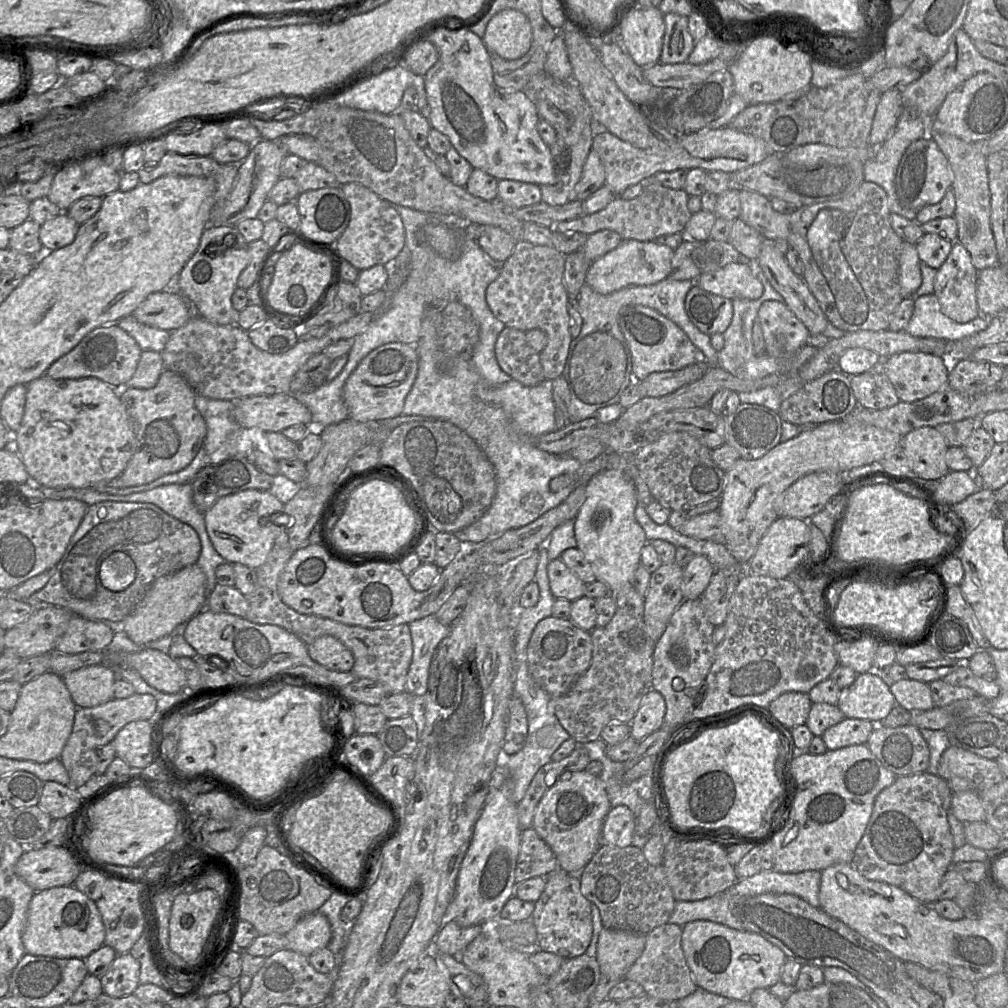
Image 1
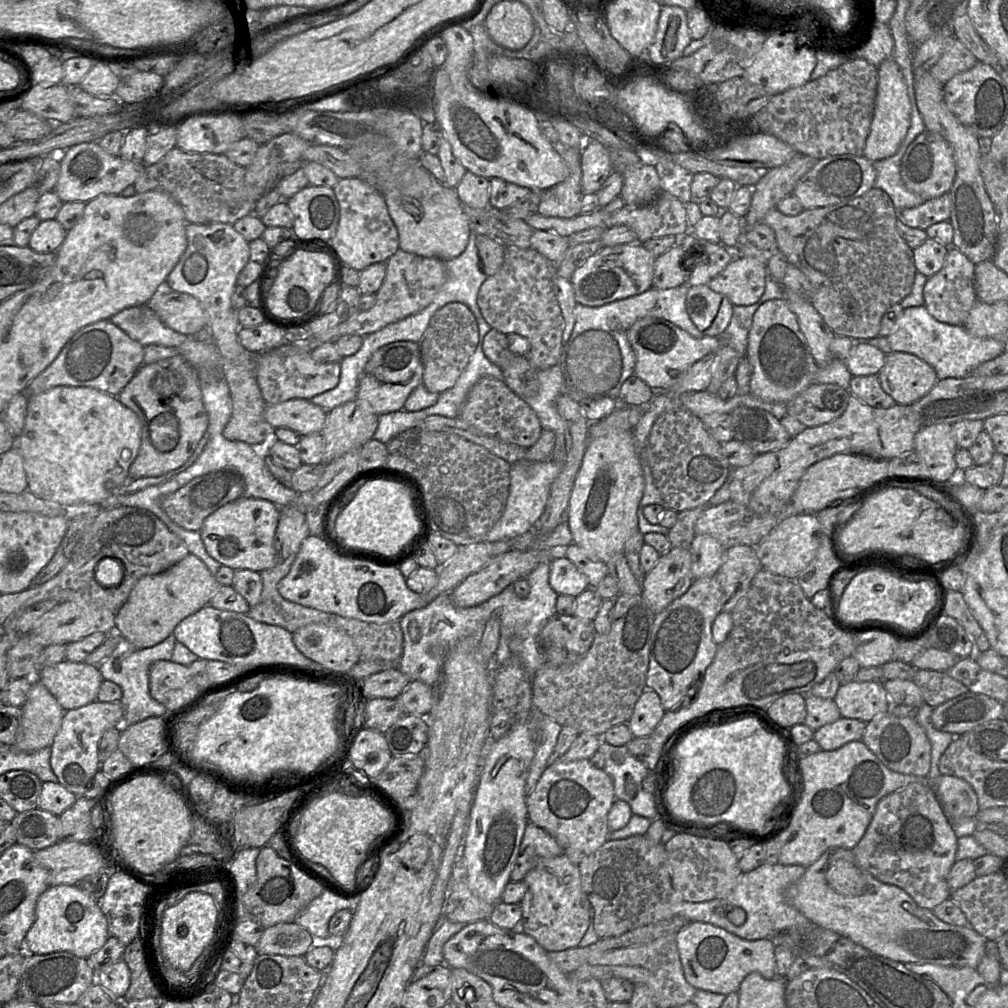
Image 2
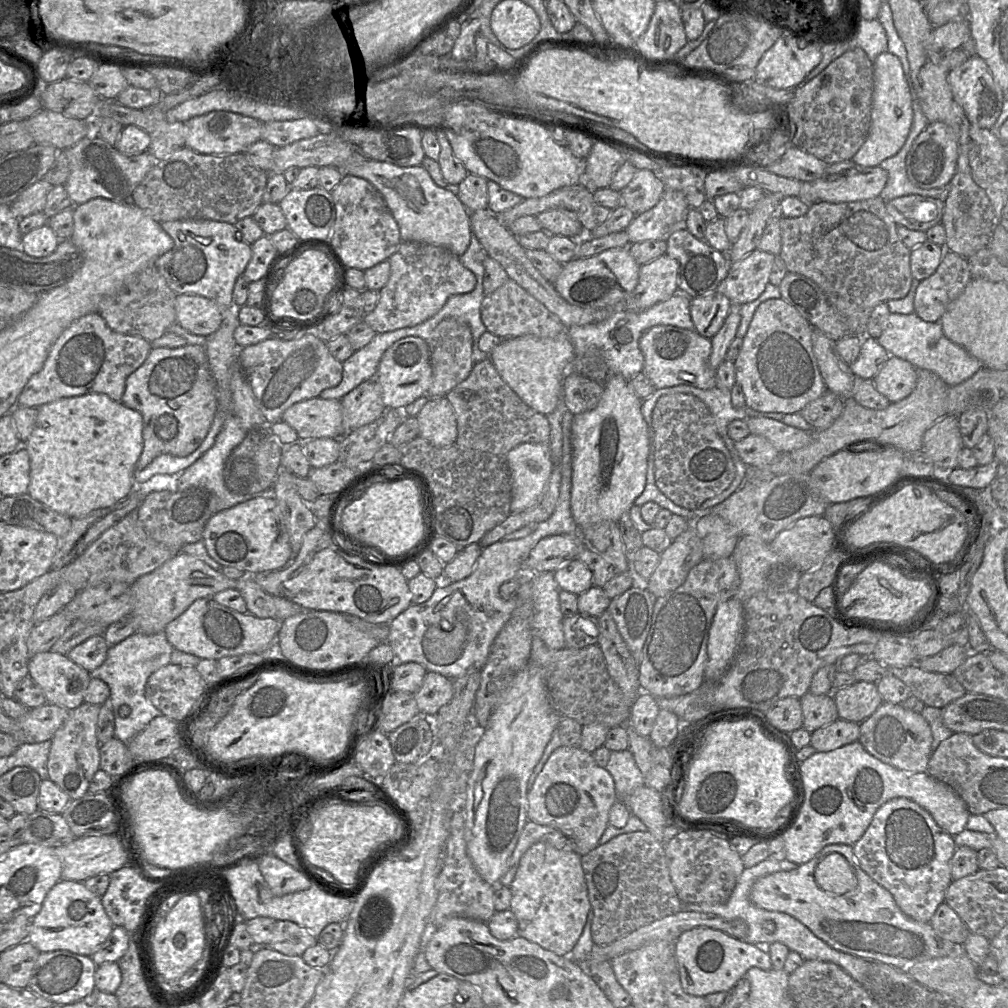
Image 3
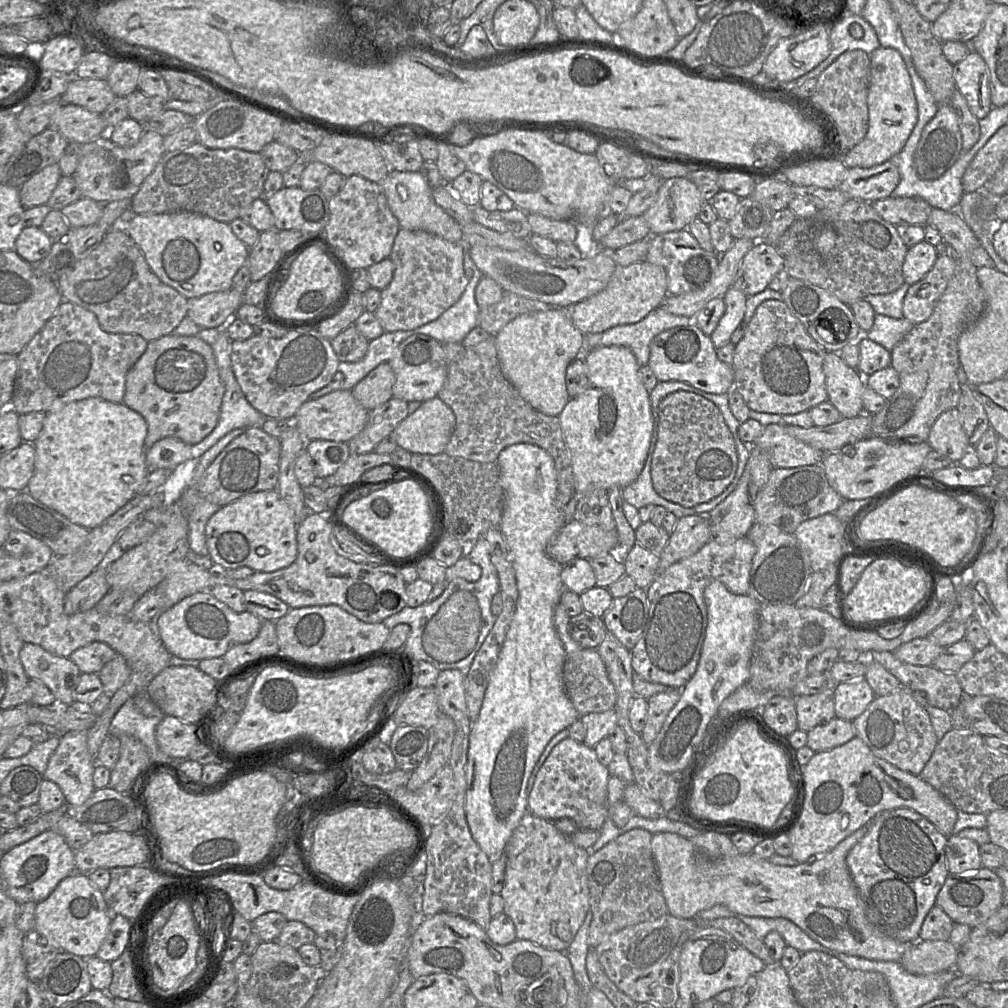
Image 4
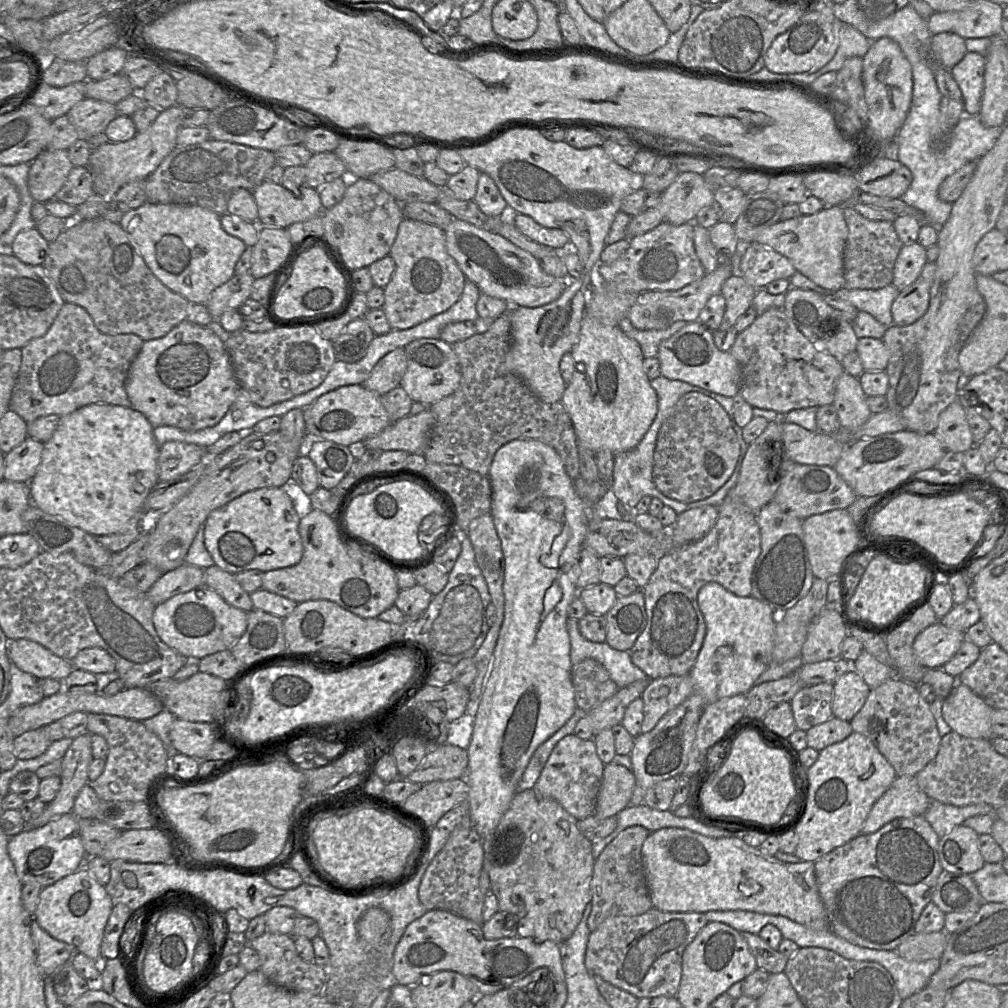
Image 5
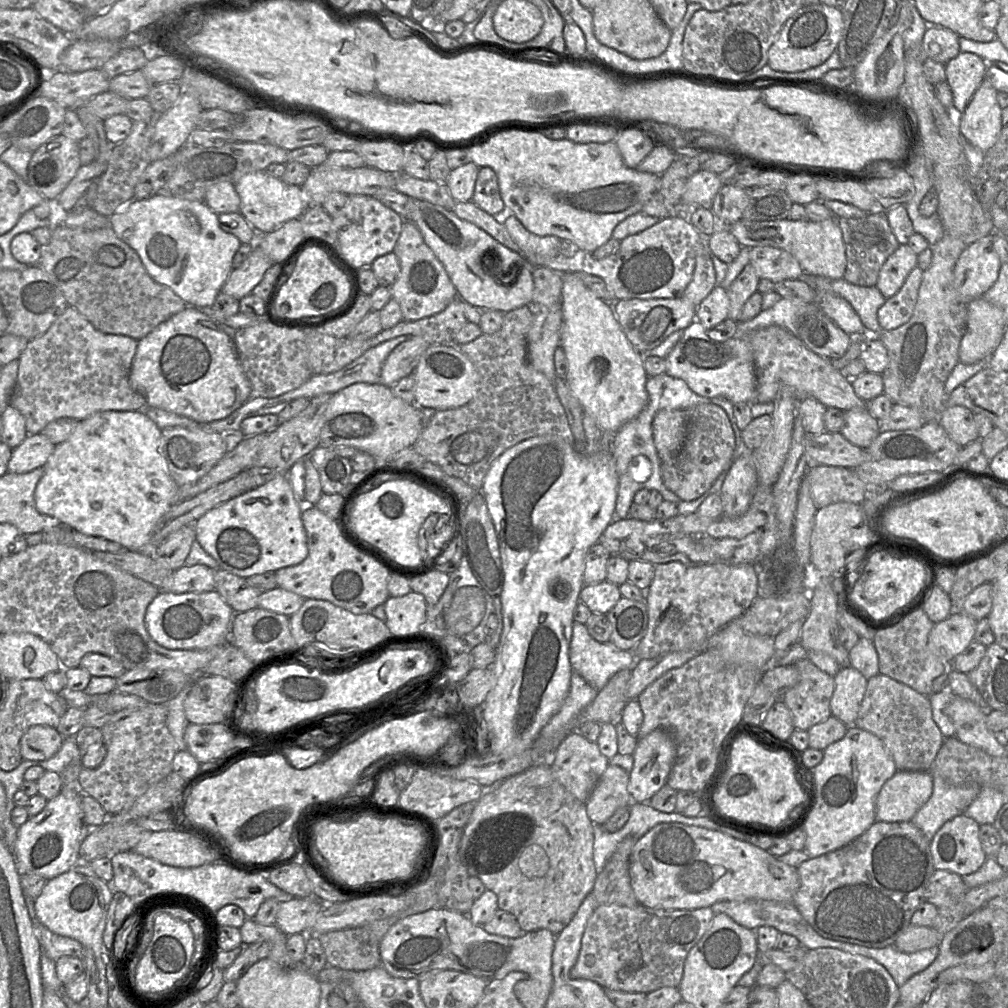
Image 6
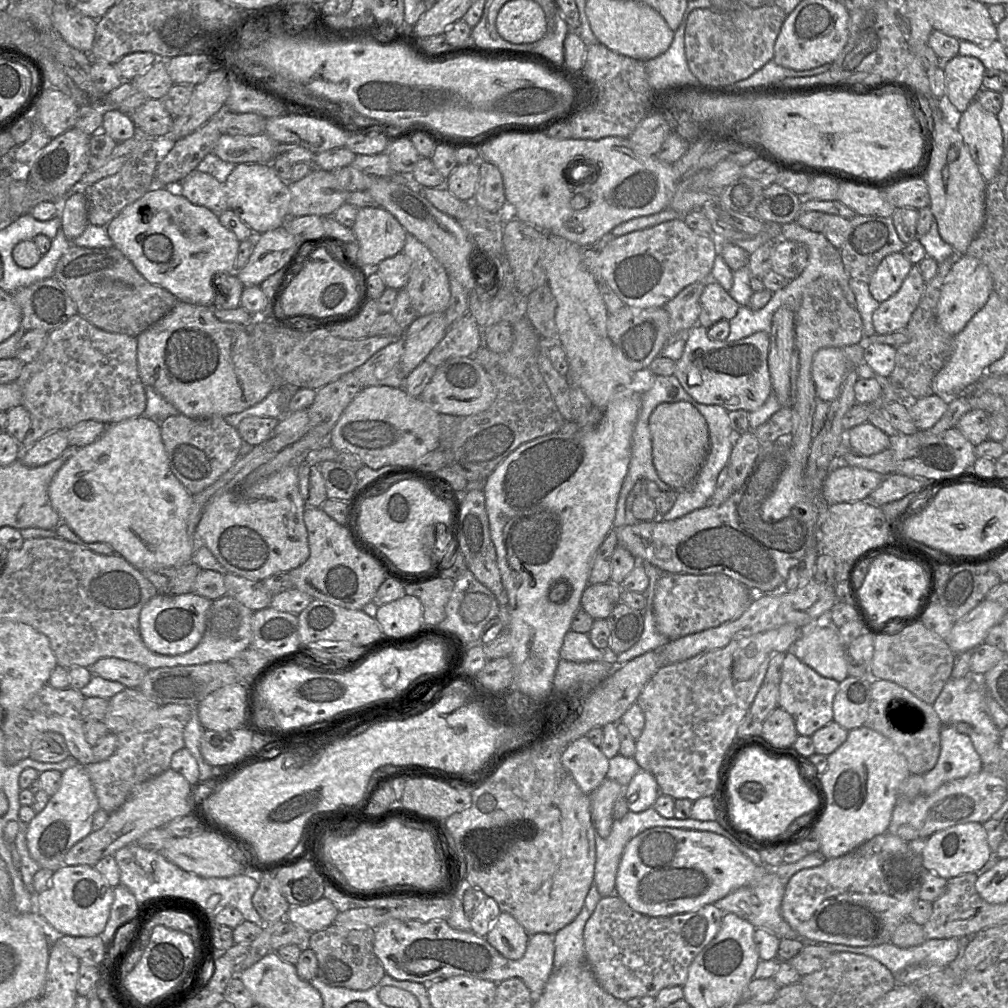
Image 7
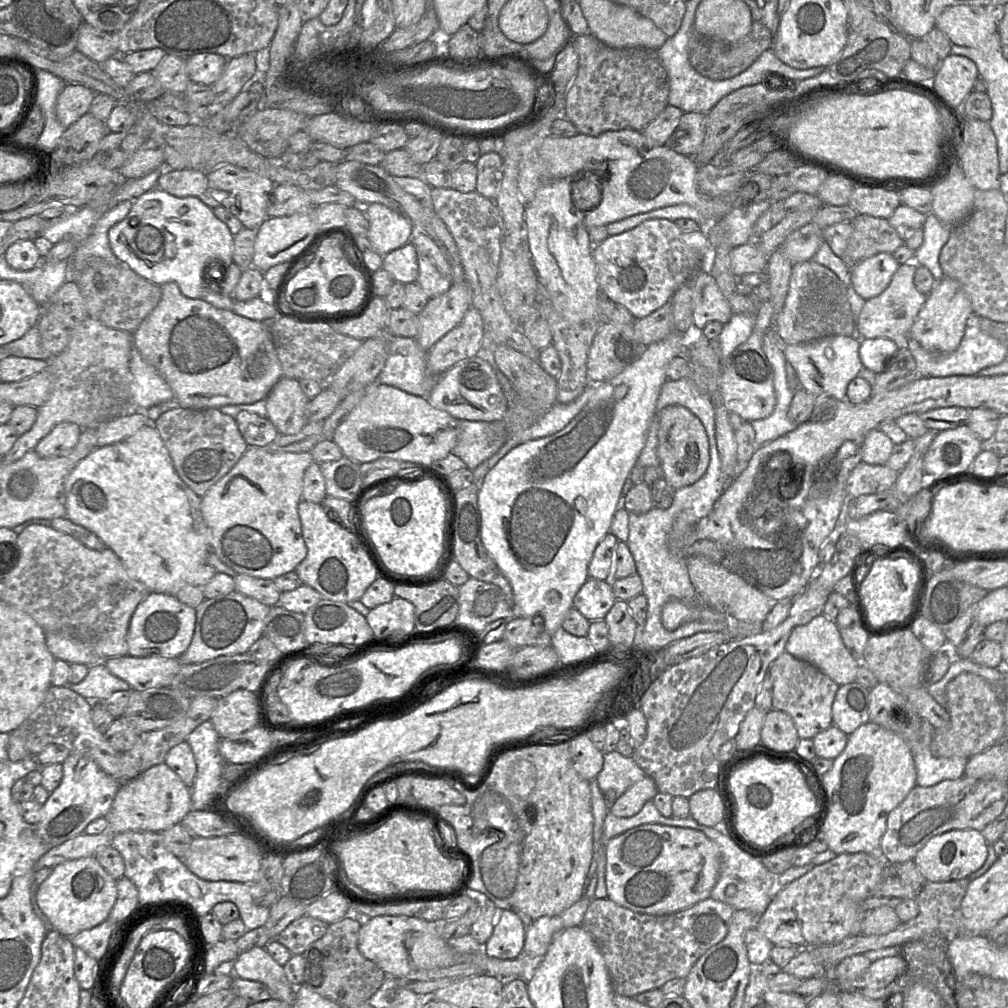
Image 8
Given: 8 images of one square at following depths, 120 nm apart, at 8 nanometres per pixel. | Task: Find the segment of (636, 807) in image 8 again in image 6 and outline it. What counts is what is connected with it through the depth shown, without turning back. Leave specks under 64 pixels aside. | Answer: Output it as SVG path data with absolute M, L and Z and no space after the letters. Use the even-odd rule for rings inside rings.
M656 729L637 740L632 755L634 763L629 773L628 792L632 803L649 802L666 784L676 756L675 743L668 731Z

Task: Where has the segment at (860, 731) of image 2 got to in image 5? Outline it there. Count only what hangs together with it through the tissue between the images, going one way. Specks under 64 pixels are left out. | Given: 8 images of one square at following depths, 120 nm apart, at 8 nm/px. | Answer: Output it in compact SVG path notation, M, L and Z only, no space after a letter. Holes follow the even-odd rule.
M835 716L826 722L811 727L806 731L807 746L817 751L840 742L853 732L850 722Z

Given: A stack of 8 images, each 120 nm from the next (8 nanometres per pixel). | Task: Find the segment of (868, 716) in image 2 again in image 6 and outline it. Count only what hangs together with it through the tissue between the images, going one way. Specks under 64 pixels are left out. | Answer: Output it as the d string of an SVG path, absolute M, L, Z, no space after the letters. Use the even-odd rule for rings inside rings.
M841 667L834 676L834 692L830 700L831 715L848 726L855 726L868 680L853 667Z

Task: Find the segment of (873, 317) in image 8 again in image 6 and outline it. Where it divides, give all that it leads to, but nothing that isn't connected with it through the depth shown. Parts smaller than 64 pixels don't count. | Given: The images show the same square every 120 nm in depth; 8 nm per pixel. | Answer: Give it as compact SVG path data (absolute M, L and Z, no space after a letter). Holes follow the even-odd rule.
M917 266L912 269L900 290L878 309L877 319L882 330L896 329L910 320L923 274L924 271Z

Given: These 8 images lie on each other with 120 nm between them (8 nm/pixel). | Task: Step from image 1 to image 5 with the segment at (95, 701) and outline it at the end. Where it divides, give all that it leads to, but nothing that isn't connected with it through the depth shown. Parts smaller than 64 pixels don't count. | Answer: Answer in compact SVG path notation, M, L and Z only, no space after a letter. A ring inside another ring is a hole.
M12 640L8 643L7 650L10 661L35 678L63 681L74 669L71 661L53 654L32 640Z

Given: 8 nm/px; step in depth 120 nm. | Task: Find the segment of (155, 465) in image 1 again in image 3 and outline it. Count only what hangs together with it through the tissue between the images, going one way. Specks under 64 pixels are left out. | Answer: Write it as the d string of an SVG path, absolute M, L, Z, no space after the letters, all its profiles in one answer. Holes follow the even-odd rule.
M186 344L178 348L152 348L144 363L127 378L120 401L126 407L140 412L143 417L143 450L137 462L138 471L163 454L176 457L190 455L206 438L219 409L218 390L205 347Z

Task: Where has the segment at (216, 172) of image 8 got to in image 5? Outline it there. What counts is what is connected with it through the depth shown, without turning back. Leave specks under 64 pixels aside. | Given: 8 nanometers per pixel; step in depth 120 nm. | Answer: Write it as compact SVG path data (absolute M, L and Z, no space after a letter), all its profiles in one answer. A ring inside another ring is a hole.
M264 180L252 194L258 208L259 227L287 228L293 223L306 221L324 211L318 189L307 185L284 186Z

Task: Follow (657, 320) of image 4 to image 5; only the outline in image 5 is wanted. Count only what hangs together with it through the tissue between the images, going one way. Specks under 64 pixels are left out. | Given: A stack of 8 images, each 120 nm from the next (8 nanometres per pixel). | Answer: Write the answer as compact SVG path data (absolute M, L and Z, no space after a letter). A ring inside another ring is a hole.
M626 318L619 323L621 330L630 338L636 340L642 350L644 358L656 357L660 344L681 330L685 321L676 321L670 327L662 330L639 330L633 327Z

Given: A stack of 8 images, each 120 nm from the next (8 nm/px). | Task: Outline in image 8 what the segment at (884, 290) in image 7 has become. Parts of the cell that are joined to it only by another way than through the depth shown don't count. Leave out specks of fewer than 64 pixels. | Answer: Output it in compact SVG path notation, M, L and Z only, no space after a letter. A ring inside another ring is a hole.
M878 253L850 268L850 281L865 300L880 295L890 284L900 264L891 253Z

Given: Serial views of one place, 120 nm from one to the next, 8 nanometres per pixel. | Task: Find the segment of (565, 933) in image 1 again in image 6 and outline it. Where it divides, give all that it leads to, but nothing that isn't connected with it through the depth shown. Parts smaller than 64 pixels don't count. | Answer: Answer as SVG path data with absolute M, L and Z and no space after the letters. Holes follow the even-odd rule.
M539 763L527 770L506 778L494 788L484 788L485 791L476 802L471 817L464 828L459 845L459 858L470 876L479 878L486 889L498 897L498 908L512 913L524 933L547 929L557 936L572 920L585 897L591 893L596 880L596 870L593 862L593 823L586 813L586 803L576 799L555 778L549 763Z

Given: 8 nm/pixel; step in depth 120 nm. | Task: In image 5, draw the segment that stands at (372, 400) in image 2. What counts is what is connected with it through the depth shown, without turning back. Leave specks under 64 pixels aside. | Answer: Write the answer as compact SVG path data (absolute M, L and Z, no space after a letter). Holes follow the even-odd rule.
M421 338L407 344L404 349L407 357L407 369L400 386L413 402L420 402L429 407L456 391L461 373L452 345L439 338Z

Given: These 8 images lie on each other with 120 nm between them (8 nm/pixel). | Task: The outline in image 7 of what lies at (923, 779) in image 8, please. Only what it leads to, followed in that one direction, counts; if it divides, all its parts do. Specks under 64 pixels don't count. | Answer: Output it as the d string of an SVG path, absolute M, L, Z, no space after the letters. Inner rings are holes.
M942 726L940 732L940 754L933 769L923 775L925 794L931 794L943 784L977 774L982 770L982 762L968 735L959 733L953 726Z

